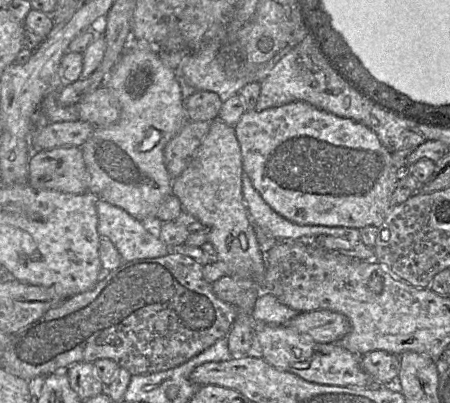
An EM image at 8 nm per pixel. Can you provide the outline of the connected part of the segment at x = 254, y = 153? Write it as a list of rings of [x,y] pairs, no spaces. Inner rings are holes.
[[[294,101],[289,102],[280,106],[267,108],[262,111],[256,111],[256,110],[249,110],[245,111],[244,114],[240,117],[239,121],[234,125],[234,129],[236,131],[236,136],[240,144],[241,153],[242,153],[242,166],[243,166],[243,172],[244,174],[247,174],[250,180],[252,181],[253,186],[255,189],[260,193],[262,198],[265,200],[265,202],[278,214],[282,215],[286,219],[295,222],[300,225],[319,225],[319,226],[328,226],[328,227],[346,227],[346,228],[354,228],[354,229],[361,229],[366,226],[373,226],[373,227],[379,227],[382,222],[384,221],[386,215],[390,211],[390,209],[393,207],[393,192],[396,188],[398,179],[400,177],[401,172],[406,172],[405,170],[398,170],[396,166],[393,163],[392,160],[392,154],[389,152],[380,142],[379,138],[373,132],[371,129],[366,127],[363,124],[357,123],[351,119],[343,118],[336,116],[332,113],[326,112],[324,110],[318,109],[311,104],[304,102],[304,101]]]

